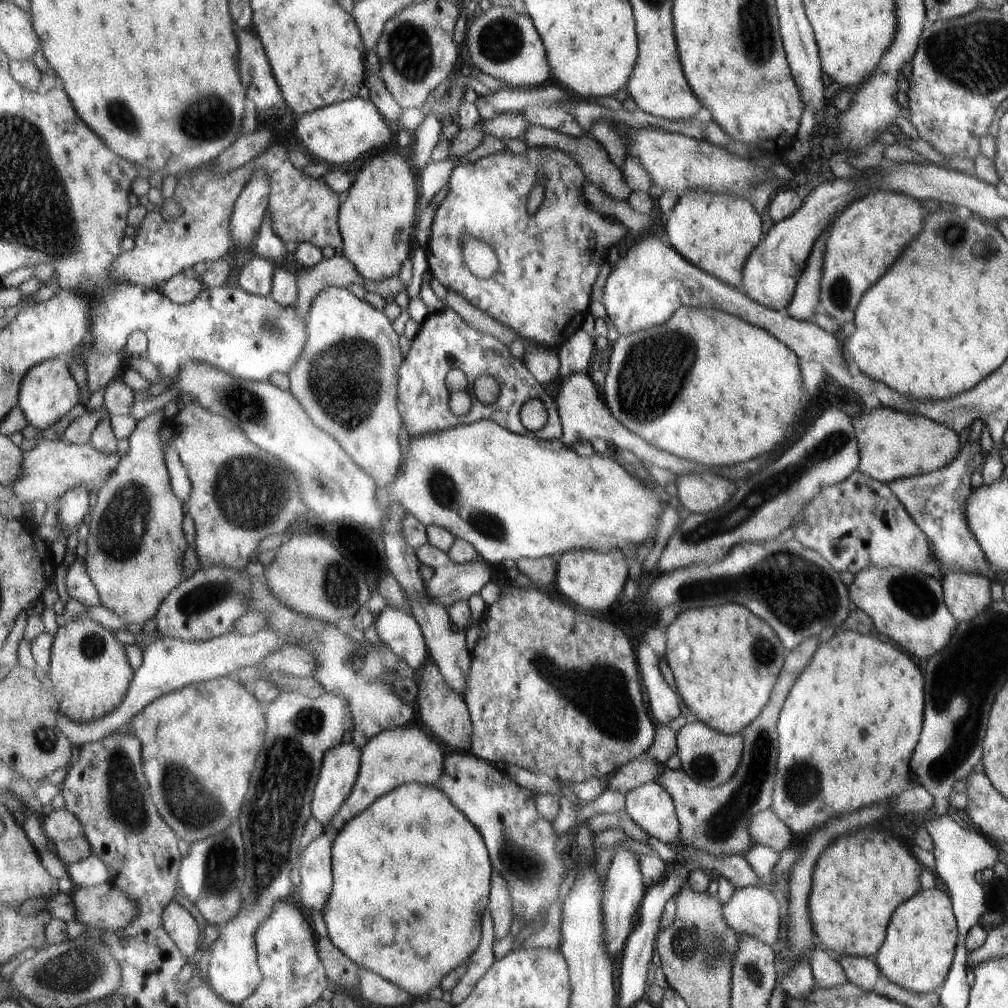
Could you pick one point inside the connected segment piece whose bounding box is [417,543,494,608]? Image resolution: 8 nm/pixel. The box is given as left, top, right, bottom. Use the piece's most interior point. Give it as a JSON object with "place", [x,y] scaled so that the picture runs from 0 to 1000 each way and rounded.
{"place":[448,577]}

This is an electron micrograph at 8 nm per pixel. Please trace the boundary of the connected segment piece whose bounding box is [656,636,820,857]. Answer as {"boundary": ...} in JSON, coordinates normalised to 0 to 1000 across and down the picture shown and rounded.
{"boundary":[[[812,631],[799,633],[779,651],[763,695],[755,709],[741,721],[737,731],[738,748],[726,773],[714,781],[700,782],[693,779],[678,762],[669,764],[656,757],[657,766],[651,777],[655,777],[669,791],[676,813],[675,838],[690,840],[692,844],[711,850],[738,848],[748,837],[742,822],[744,813],[752,806],[762,804],[765,797],[772,744],[771,714],[786,680],[800,660],[804,659],[813,639]]]}

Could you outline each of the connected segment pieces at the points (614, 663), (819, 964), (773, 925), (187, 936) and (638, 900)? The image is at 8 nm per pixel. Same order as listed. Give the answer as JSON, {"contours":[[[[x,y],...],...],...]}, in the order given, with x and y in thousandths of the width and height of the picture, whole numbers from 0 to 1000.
{"contours":[[[[507,579],[507,581],[498,584],[498,590],[492,599],[482,601],[475,617],[476,635],[472,643],[468,645],[469,657],[465,685],[460,689],[465,698],[469,710],[469,719],[471,720],[468,747],[487,757],[502,757],[518,761],[535,769],[546,769],[553,775],[581,776],[581,774],[587,774],[587,772],[600,773],[644,746],[651,736],[654,717],[648,711],[643,699],[639,673],[636,671],[635,659],[631,655],[631,645],[627,641],[627,635],[621,631],[621,627],[615,627],[613,621],[609,623],[609,617],[603,617],[595,611],[583,609],[583,605],[572,602],[563,597],[555,587],[553,588],[554,591],[546,589],[546,587],[538,585],[534,581],[521,584],[512,579]]],[[[813,938],[803,944],[802,953],[810,978],[822,981],[841,974],[833,955],[823,950]]],[[[754,878],[730,882],[724,893],[716,899],[720,917],[731,927],[747,929],[750,933],[766,938],[776,925],[775,899],[771,891]]],[[[172,894],[165,900],[164,920],[167,925],[176,933],[181,942],[188,948],[188,952],[196,946],[196,942],[200,941],[200,923],[196,913],[188,907],[187,902],[183,901],[181,897]]],[[[614,843],[609,849],[602,867],[600,888],[598,889],[602,934],[609,947],[620,942],[624,931],[630,925],[642,883],[635,852],[625,843]]]]}

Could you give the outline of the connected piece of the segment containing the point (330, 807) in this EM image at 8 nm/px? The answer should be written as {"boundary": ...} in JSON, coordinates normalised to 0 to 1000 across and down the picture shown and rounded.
{"boundary":[[[348,736],[339,737],[323,747],[322,757],[318,766],[318,774],[314,780],[314,786],[311,794],[311,805],[322,823],[328,817],[328,813],[339,804],[343,795],[350,789],[351,781],[358,769],[360,743]]]}

